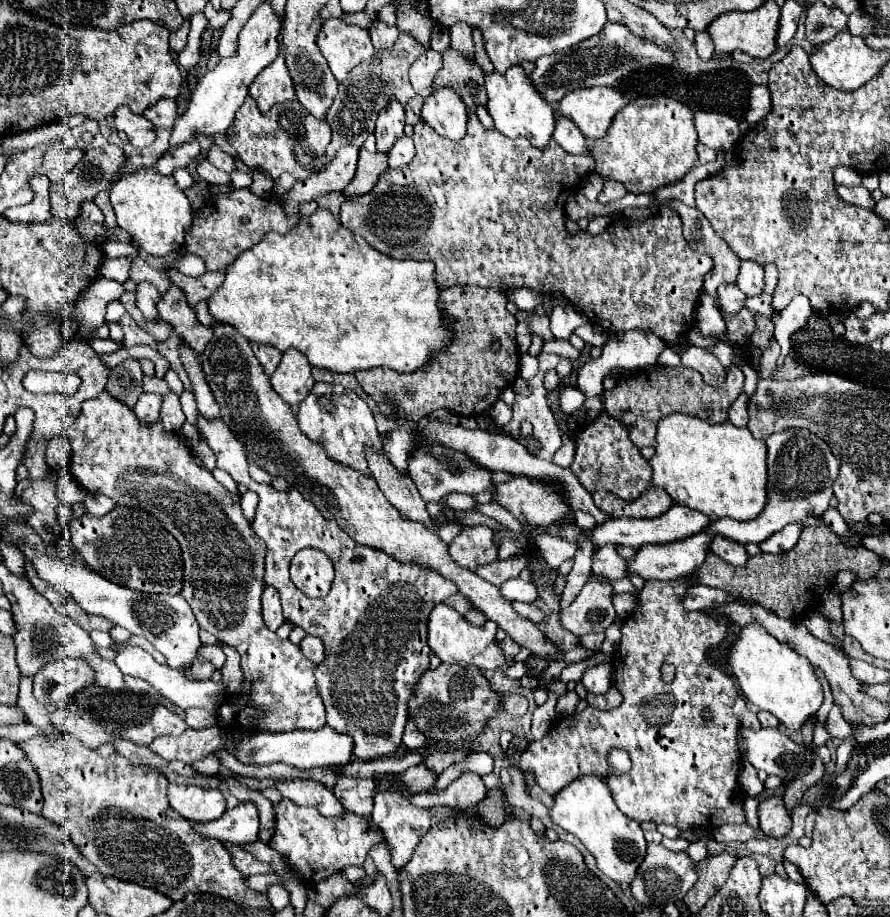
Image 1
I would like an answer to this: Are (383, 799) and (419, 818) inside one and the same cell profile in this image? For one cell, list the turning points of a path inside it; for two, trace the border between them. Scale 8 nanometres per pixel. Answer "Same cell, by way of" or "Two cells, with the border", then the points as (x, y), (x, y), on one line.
Same cell, by way of (395, 805)

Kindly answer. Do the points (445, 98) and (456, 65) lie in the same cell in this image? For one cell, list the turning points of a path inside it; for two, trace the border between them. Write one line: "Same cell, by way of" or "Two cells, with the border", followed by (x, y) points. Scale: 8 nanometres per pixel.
Two cells, with the border (433, 89), (437, 90), (438, 88), (443, 88), (446, 86), (448, 86), (448, 88), (453, 88), (463, 98), (464, 104), (468, 107), (469, 111)

